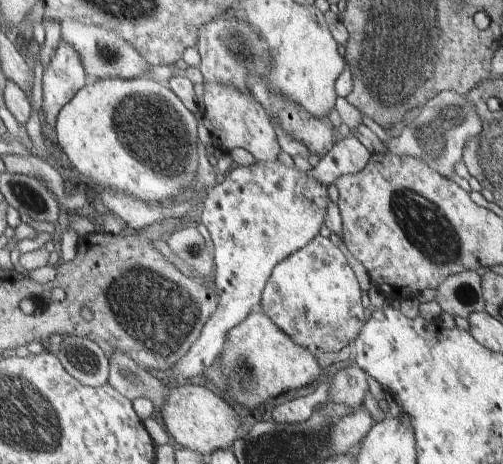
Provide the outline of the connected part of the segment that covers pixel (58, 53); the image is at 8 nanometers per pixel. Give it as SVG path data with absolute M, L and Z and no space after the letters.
M60 40L50 64L43 71L43 102L45 122L55 129L62 107L90 81L79 50L68 41Z

